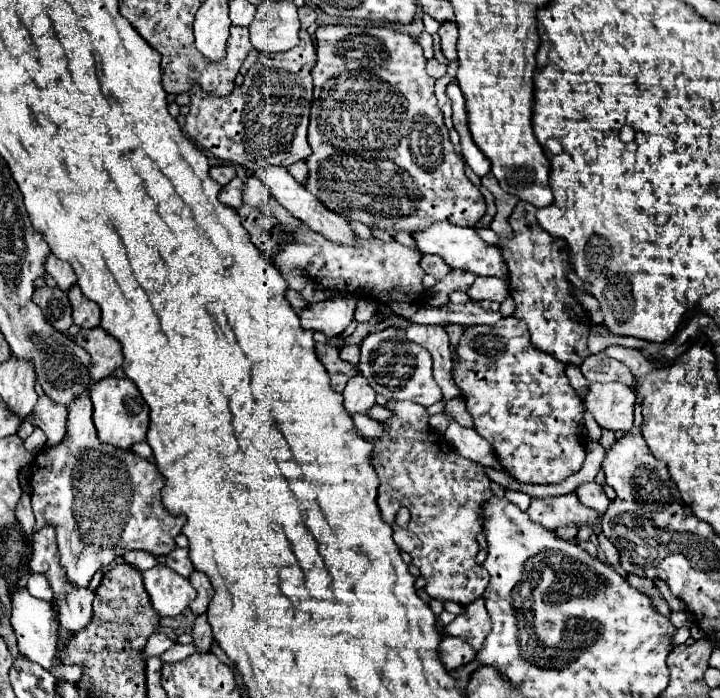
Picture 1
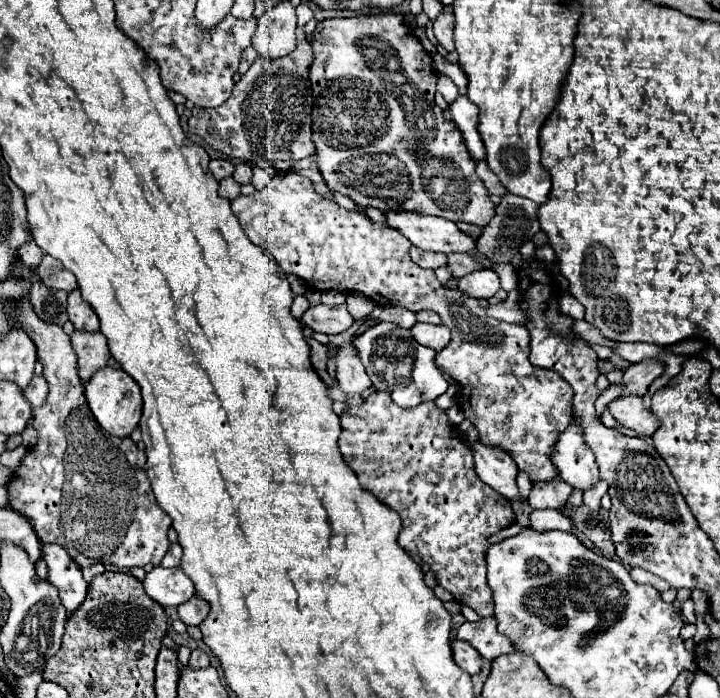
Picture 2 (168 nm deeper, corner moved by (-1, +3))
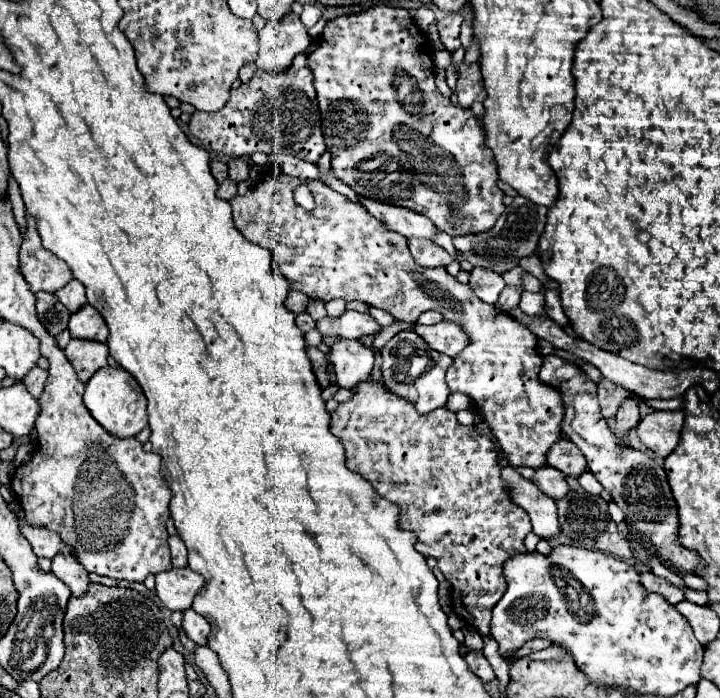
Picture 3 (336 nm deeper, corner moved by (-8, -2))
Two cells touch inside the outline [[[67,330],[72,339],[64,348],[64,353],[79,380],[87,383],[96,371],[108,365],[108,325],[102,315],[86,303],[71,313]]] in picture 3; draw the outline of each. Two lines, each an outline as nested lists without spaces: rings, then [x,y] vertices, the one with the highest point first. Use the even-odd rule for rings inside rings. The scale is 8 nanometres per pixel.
[[[86,303],[71,313],[67,330],[72,338],[95,340],[107,343],[109,328],[102,315],[93,306]]]
[[[78,338],[69,342],[64,353],[80,381],[87,383],[96,371],[108,365],[110,352],[107,343]]]

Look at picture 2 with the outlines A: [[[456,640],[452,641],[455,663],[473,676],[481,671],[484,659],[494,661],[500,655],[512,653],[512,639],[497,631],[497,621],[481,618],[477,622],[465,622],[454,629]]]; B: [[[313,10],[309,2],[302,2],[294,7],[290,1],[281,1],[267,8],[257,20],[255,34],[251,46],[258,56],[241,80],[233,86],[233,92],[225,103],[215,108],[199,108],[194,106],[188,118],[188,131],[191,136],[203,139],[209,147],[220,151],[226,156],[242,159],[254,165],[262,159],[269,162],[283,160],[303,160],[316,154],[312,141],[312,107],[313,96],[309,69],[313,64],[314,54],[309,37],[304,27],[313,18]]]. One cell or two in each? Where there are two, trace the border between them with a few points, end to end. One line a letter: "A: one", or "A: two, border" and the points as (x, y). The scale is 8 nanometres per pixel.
A: two, border (456, 639), (468, 642), (484, 658)
B: two, border (296, 8), (295, 45), (293, 49), (278, 58), (271, 59), (258, 56)

